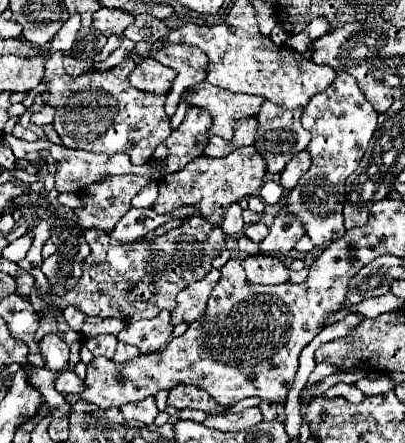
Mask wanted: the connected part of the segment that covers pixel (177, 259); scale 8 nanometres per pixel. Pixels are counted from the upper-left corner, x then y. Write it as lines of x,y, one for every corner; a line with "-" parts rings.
192,217
188,223
184,223
178,229
172,229
152,241
134,241
134,243
120,243
114,241
108,233
104,233
102,229
88,229
84,233
86,243
90,245
90,255
84,261
84,273
80,283
64,297
56,299
56,295
48,293
42,299
48,303
48,307
52,309
64,309
68,305
78,307
80,311
84,311
86,315
94,315
94,317
116,317
124,323
132,323
132,321
140,321
140,319
152,319
156,317
160,311
172,311
172,307
176,307
176,295
188,287
190,283
204,279
206,273
212,269
212,259
226,249
226,241
224,241
224,231
210,223
204,221
200,217

